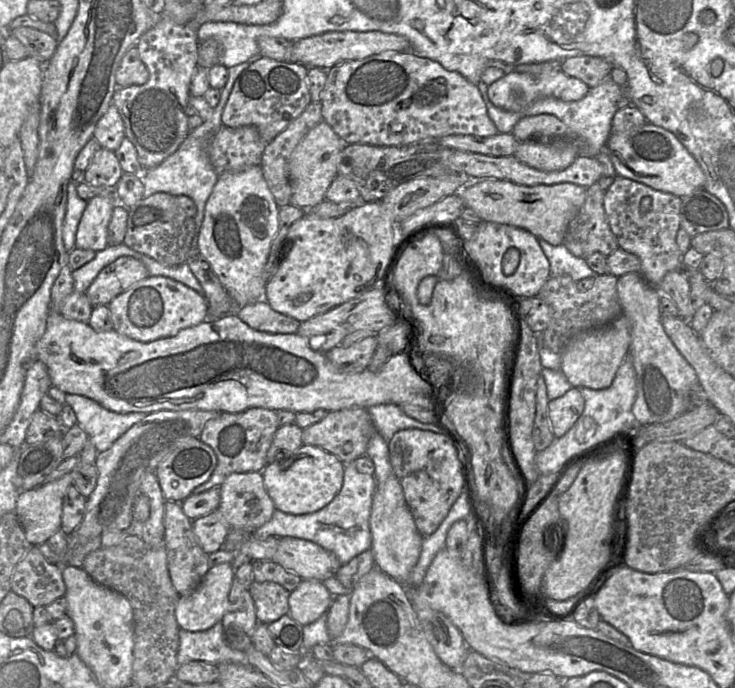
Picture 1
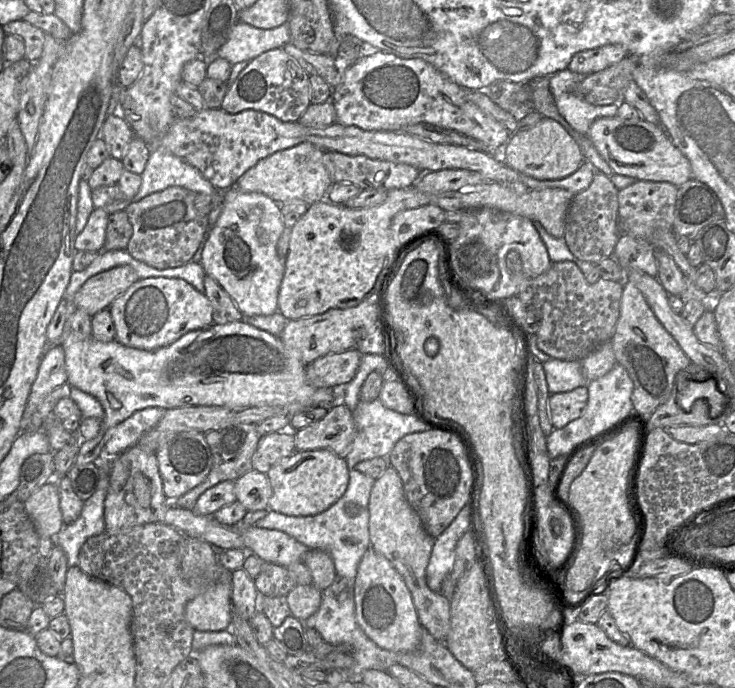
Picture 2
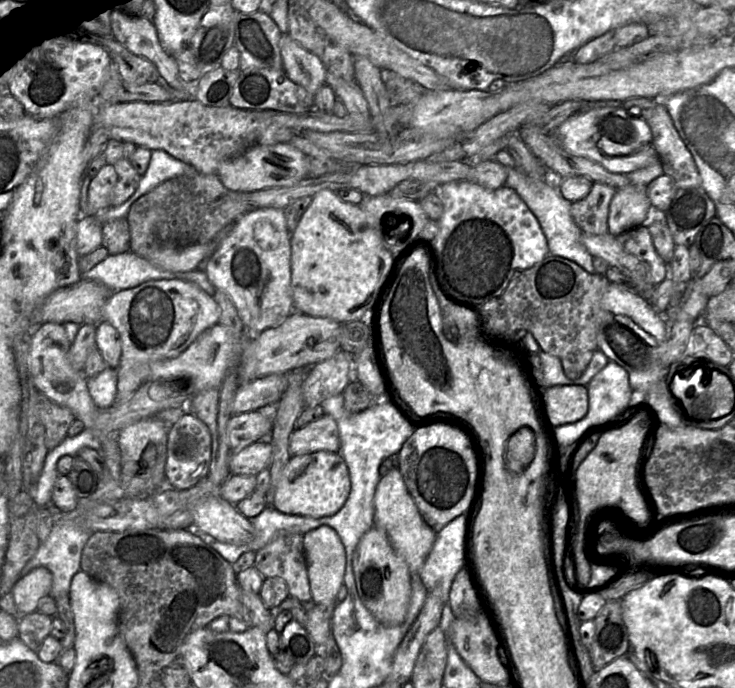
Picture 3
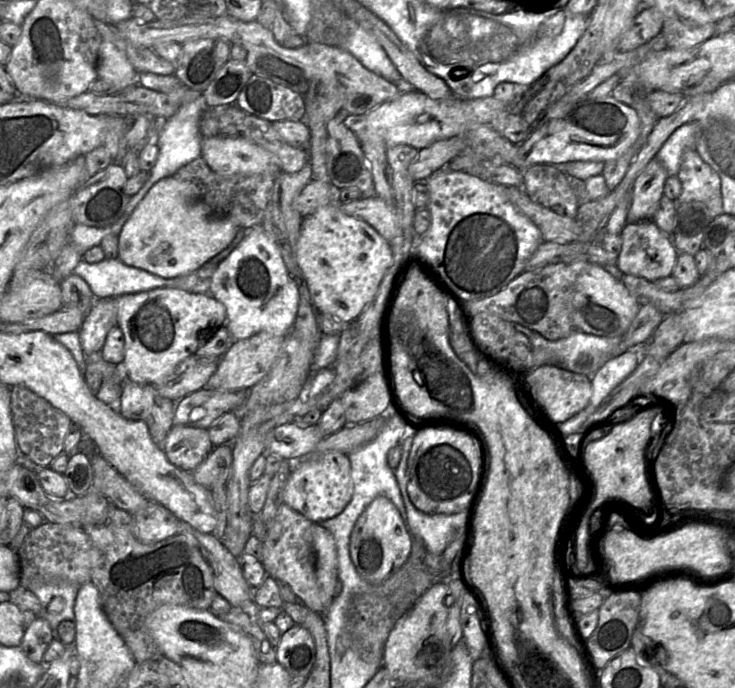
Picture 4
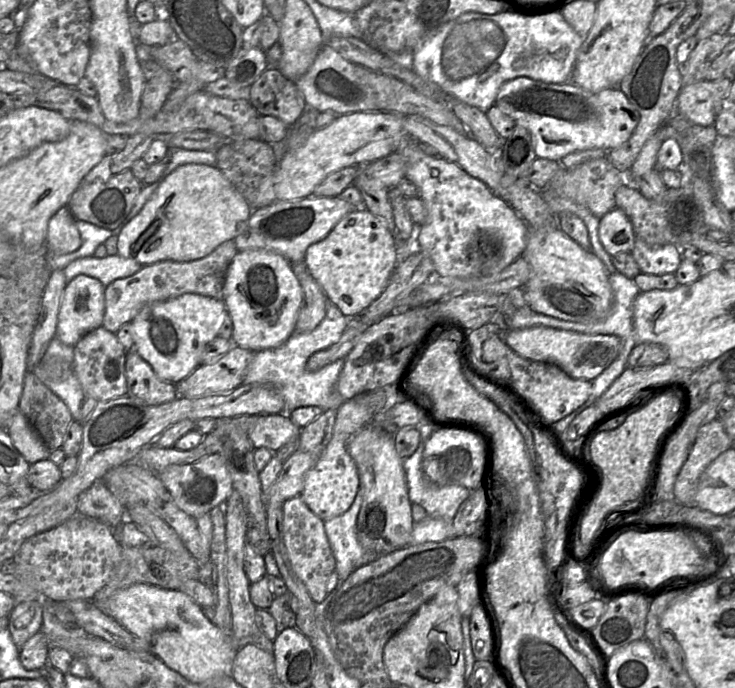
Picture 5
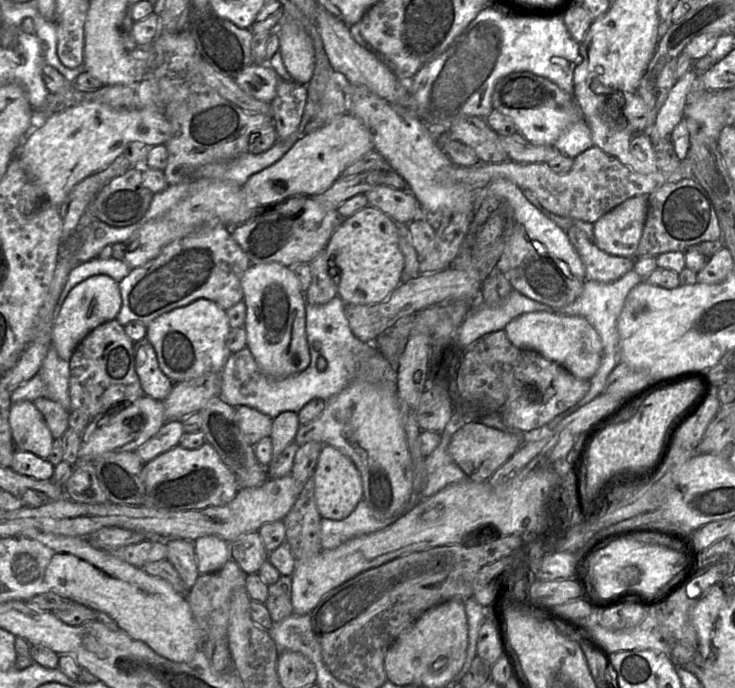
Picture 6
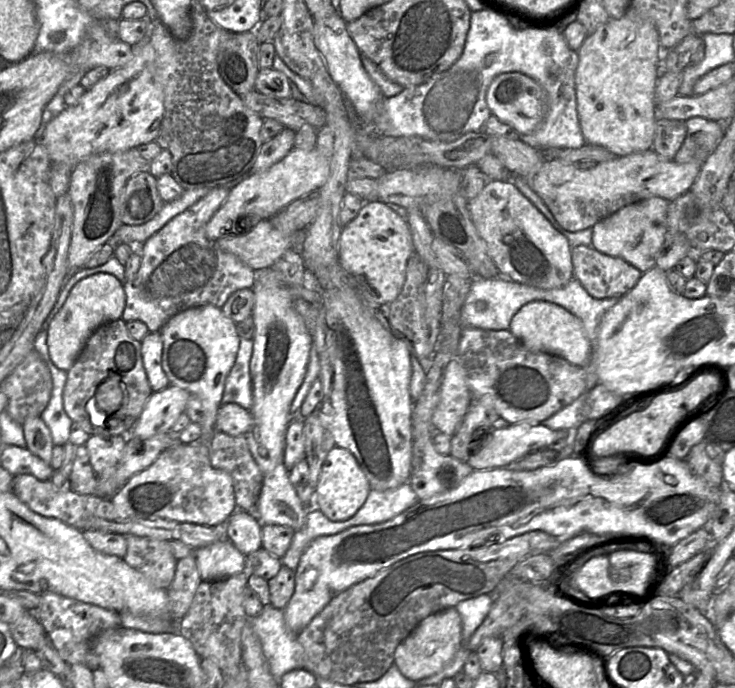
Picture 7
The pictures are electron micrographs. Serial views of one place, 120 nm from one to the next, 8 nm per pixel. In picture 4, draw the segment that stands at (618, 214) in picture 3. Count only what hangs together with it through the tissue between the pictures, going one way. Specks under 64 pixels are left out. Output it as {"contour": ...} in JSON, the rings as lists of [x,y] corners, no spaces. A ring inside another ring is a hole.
{"contour":[[[656,158],[636,177],[632,191],[631,203],[627,213],[627,223],[650,221],[663,196],[663,188],[669,174],[663,164]]]}

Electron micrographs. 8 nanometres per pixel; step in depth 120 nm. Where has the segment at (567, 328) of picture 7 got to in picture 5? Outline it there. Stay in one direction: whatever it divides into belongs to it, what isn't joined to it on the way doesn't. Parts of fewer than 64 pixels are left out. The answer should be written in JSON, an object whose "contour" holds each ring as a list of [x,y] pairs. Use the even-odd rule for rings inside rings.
{"contour":[[[542,326],[512,329],[503,333],[503,339],[524,358],[554,364],[573,378],[591,381],[610,366],[622,347],[622,340],[615,335],[583,334]]]}

